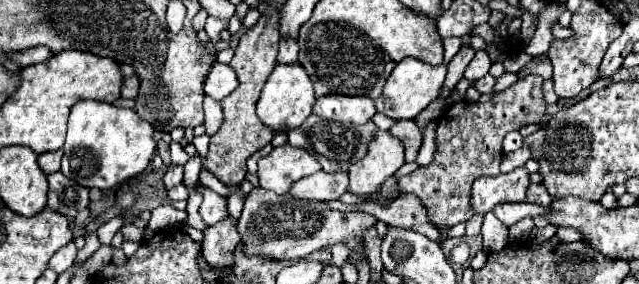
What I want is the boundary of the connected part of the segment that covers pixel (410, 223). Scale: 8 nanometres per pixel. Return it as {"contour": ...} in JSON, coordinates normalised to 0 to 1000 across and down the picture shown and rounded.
{"contour":[[[629,680],[617,715],[607,729],[588,715],[538,718],[532,704],[509,711],[520,739],[535,746],[571,746],[588,764],[590,775],[601,778],[607,799],[629,799],[629,806],[645,806],[657,827],[667,827],[676,849],[689,842],[689,813],[673,785],[667,757],[667,729],[651,687]]]}

